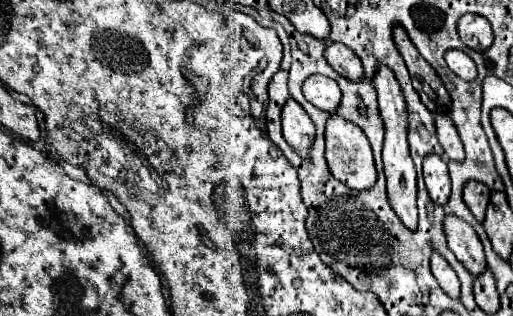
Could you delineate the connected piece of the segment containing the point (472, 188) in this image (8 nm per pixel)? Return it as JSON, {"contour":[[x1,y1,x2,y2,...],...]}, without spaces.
{"contour":[[470,181,464,187,464,203,468,205,468,209,472,211,472,215,478,221,484,221,484,209,488,207,488,197,490,197,490,189,482,183]]}

